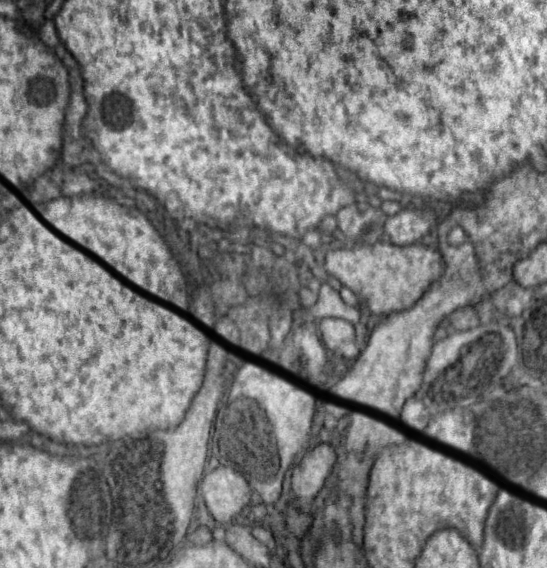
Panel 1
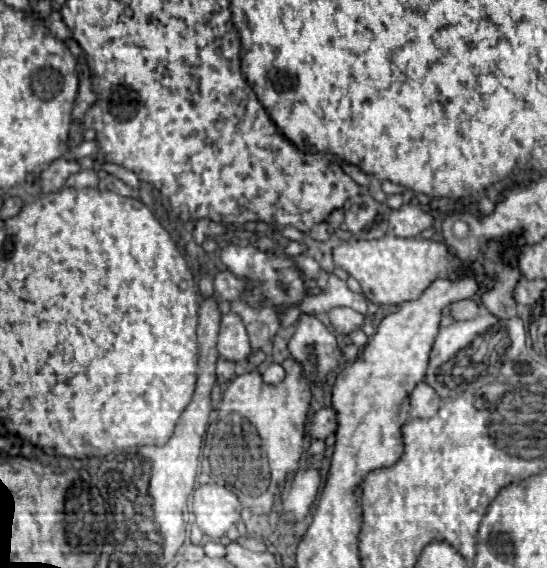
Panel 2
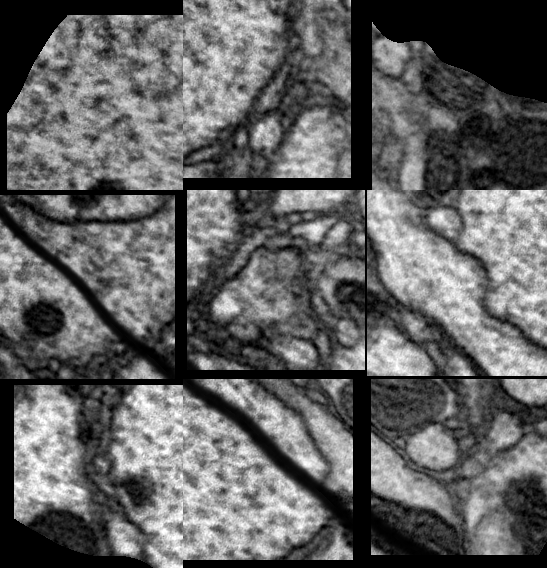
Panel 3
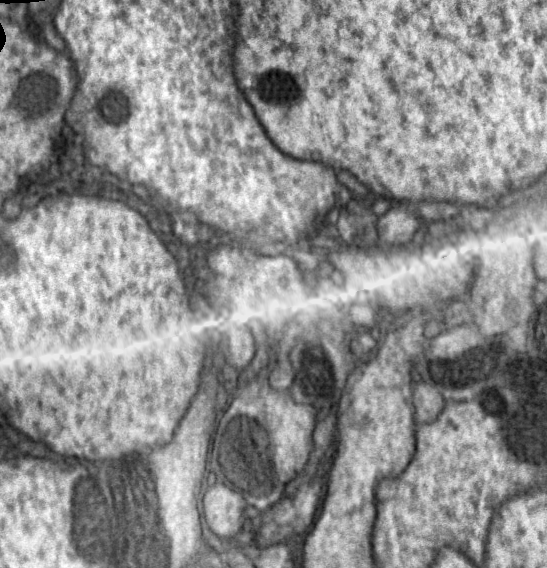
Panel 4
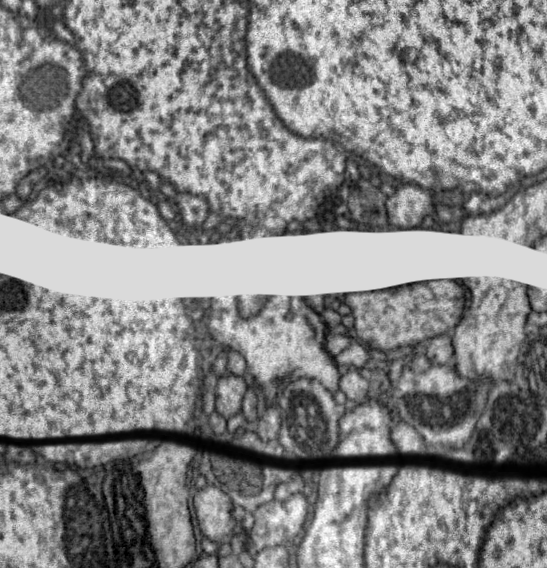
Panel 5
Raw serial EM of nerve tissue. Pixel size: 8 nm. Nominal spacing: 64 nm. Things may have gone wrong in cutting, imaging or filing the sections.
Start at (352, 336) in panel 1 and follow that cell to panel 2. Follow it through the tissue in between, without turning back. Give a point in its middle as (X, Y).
(346, 321)

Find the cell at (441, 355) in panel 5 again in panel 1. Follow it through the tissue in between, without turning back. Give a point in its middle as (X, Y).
(465, 318)

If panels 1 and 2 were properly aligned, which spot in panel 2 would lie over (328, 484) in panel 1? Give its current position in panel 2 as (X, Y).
(321, 494)

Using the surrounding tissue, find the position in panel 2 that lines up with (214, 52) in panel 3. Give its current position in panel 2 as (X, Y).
(449, 136)

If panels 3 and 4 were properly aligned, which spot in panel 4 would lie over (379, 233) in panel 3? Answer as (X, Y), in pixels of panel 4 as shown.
(386, 350)

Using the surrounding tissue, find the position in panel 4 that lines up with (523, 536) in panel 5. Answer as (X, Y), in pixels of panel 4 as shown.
(533, 527)

